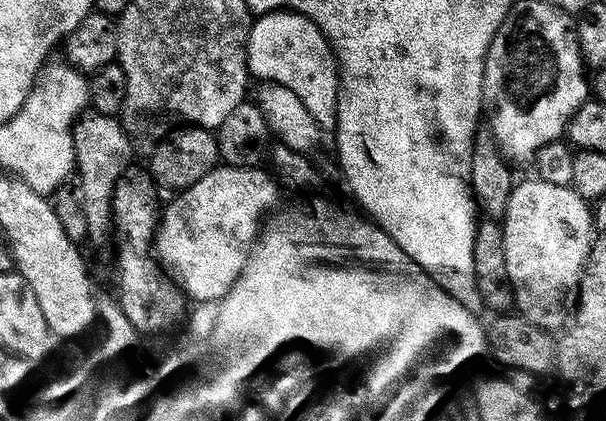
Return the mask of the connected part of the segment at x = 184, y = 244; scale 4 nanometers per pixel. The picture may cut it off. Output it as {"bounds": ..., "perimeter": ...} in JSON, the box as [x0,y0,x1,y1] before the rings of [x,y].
{"bounds":[154,164,279,304],"perimeter":[[[218,164],[197,185],[177,193],[164,206],[154,248],[176,271],[175,279],[189,299],[202,304],[210,294],[226,289],[250,247],[259,216],[279,198],[279,189],[279,181],[254,164]]]}

